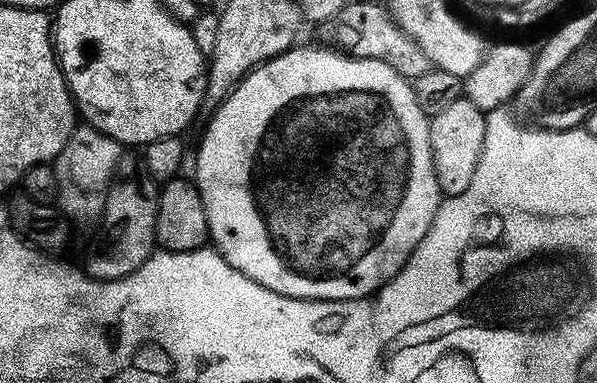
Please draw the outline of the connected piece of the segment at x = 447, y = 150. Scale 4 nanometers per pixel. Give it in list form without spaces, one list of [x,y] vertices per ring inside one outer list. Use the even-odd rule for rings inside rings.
[[[466,98],[452,101],[448,109],[429,116],[430,148],[432,149],[432,165],[436,173],[439,192],[443,196],[464,193],[472,176],[476,174],[476,165],[480,161],[480,153],[484,149],[484,125],[486,112],[476,109],[472,101]]]

